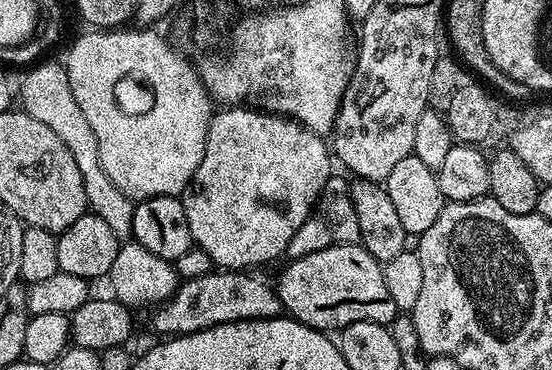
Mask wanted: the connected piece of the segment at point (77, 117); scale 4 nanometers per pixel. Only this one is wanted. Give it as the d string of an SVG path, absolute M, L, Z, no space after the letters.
M48 60L25 70L27 73L22 81L22 89L20 85L21 108L28 115L32 115L32 119L40 119L40 123L46 124L64 142L64 147L68 147L72 159L76 159L76 167L80 167L80 179L84 179L84 195L89 212L104 219L112 235L119 239L129 238L132 234L135 202L131 201L130 196L124 191L120 191L120 187L116 187L116 183L108 179L104 167L100 167L100 147L96 147L96 135L92 132L88 119L84 119L80 106L76 104L76 99L72 95L65 64L61 60Z

